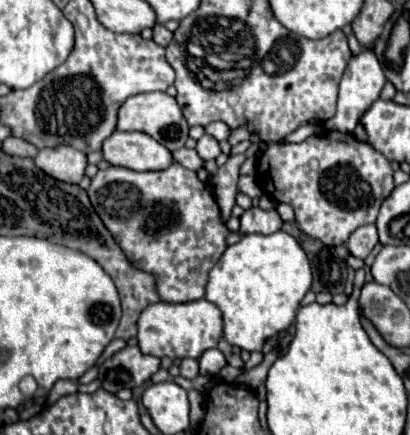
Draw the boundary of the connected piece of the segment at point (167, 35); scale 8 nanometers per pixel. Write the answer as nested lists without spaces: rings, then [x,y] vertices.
[[[157,24],[155,28],[153,28],[153,40],[159,44],[159,46],[169,46],[171,44],[171,40],[173,40],[173,32],[169,32],[163,24]]]

